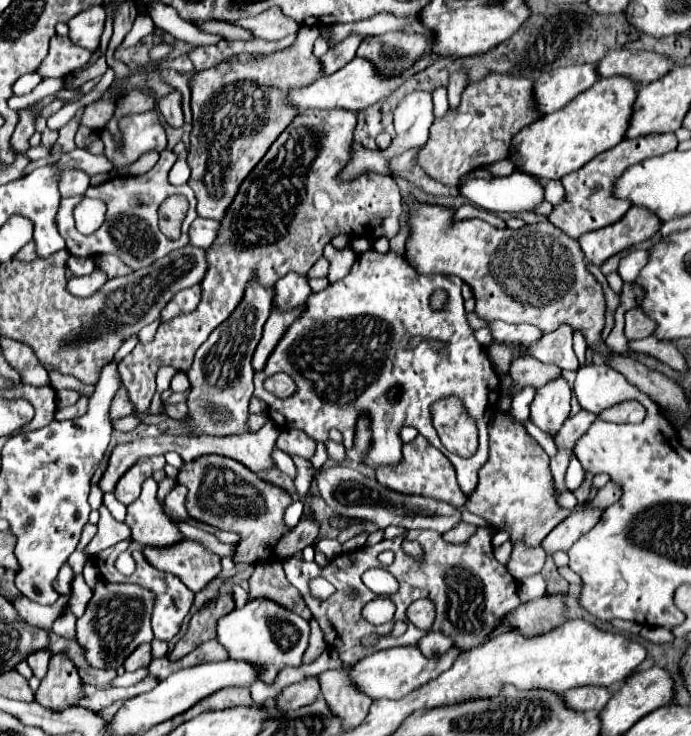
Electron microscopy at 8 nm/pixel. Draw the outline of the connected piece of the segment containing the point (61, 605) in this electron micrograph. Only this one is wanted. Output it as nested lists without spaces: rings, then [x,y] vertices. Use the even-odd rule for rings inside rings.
[[[26,596],[16,598],[12,604],[14,604],[18,616],[22,618],[22,622],[26,622],[30,626],[38,626],[38,628],[50,630],[54,620],[58,616],[62,616],[64,610],[68,608],[68,596],[60,596],[52,606],[40,606],[40,604],[28,600]]]

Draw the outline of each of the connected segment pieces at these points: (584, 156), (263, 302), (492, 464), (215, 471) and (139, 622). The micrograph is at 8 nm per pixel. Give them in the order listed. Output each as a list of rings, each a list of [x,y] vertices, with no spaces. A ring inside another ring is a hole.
[[[624,76],[600,78],[592,88],[578,94],[570,104],[554,114],[542,116],[516,134],[511,142],[511,159],[516,170],[532,174],[540,180],[560,180],[562,176],[582,168],[596,154],[616,146],[628,128],[632,104],[636,100],[636,84]]]
[[[252,282],[248,286],[244,302],[240,302],[240,308],[236,308],[236,312],[224,324],[220,324],[220,328],[216,328],[216,332],[212,332],[212,336],[208,336],[208,340],[198,348],[192,366],[186,370],[186,376],[188,376],[188,382],[190,382],[190,392],[188,392],[188,400],[186,400],[190,434],[196,434],[196,436],[250,434],[248,404],[250,404],[250,398],[252,398],[252,376],[254,376],[250,360],[252,360],[256,344],[260,342],[262,326],[264,326],[266,318],[270,316],[272,298],[274,298],[272,288],[260,288],[256,282]]]
[[[498,412],[490,420],[488,430],[490,430],[490,454],[486,464],[480,468],[480,482],[474,494],[468,498],[466,508],[472,514],[484,518],[494,530],[506,530],[512,542],[522,542],[528,548],[536,548],[548,536],[548,532],[570,514],[587,507],[604,510],[608,504],[618,500],[620,486],[612,486],[612,482],[608,482],[604,488],[598,490],[598,494],[592,500],[577,505],[572,510],[562,508],[554,496],[550,458],[540,448],[540,444],[526,432],[526,428],[514,424],[508,416]]]
[[[202,456],[200,460],[186,462],[178,472],[178,482],[188,488],[186,508],[194,520],[210,524],[220,530],[230,530],[240,536],[232,560],[234,564],[278,562],[278,544],[286,536],[286,560],[312,546],[320,534],[314,516],[300,518],[294,528],[284,524],[284,510],[290,506],[290,496],[282,488],[262,482],[254,472],[240,462],[224,456]]]
[[[98,582],[84,616],[80,616],[76,622],[76,638],[78,644],[86,650],[86,660],[90,662],[90,666],[118,668],[136,646],[152,642],[154,634],[150,628],[150,612],[152,612],[150,590],[136,588],[134,584]]]

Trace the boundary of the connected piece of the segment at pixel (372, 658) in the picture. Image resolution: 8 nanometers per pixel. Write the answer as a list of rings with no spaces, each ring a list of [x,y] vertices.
[[[418,646],[388,648],[388,650],[380,650],[376,654],[370,654],[370,656],[362,658],[358,664],[350,666],[348,668],[348,676],[350,676],[350,682],[354,684],[354,688],[360,690],[360,692],[364,692],[372,700],[376,700],[376,698],[400,698],[400,696],[412,692],[414,688],[426,684],[428,680],[436,678],[440,672],[448,670],[452,666],[452,662],[456,660],[458,654],[460,652],[456,648],[450,648],[450,652],[446,652],[442,658],[428,660],[418,650]]]

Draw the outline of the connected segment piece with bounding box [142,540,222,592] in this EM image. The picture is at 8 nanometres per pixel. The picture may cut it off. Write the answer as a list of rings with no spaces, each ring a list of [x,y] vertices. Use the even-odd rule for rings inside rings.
[[[180,540],[166,548],[144,546],[142,554],[154,568],[178,576],[192,592],[200,592],[222,570],[220,556],[192,540]]]

